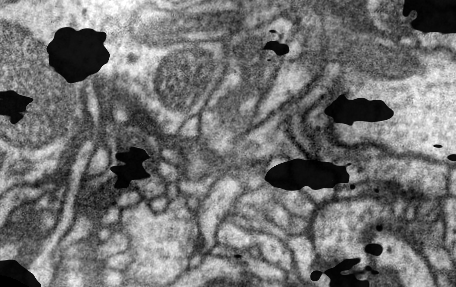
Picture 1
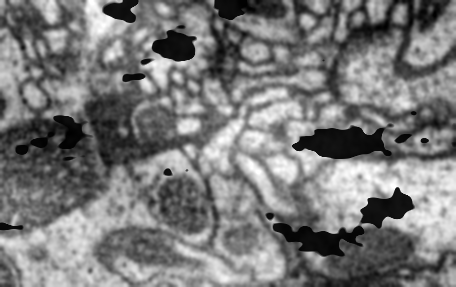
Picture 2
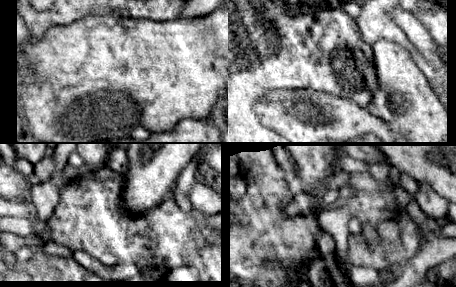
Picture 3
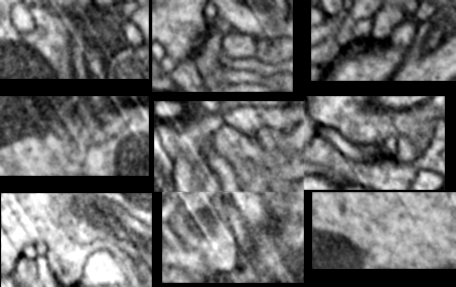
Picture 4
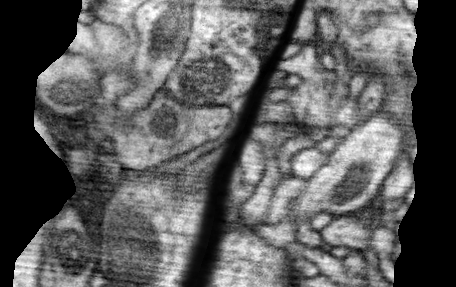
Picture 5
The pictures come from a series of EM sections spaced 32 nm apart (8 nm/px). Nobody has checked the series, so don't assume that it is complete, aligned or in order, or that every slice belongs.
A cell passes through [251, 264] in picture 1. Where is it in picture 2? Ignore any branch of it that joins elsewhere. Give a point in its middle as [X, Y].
[307, 20]

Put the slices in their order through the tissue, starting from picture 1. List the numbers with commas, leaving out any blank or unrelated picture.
1, 4, 2, 5, 3

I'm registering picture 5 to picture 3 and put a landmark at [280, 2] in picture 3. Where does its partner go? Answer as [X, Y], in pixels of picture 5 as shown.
[272, 17]

